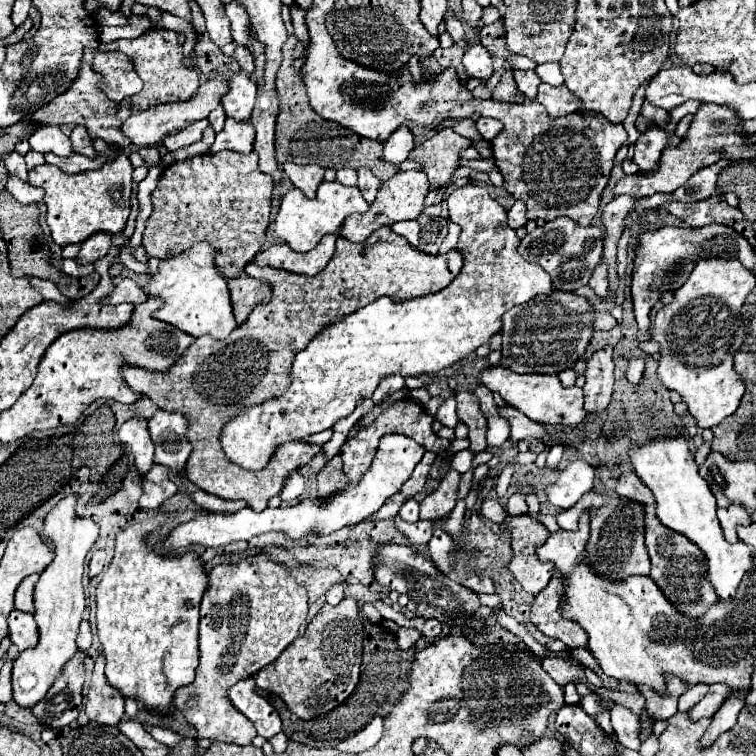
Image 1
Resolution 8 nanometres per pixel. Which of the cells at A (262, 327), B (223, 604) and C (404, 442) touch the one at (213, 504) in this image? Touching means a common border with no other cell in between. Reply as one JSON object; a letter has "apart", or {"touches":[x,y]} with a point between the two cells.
{"A":{"touches":[216,495]},"B":"apart","C":{"touches":[228,512]}}

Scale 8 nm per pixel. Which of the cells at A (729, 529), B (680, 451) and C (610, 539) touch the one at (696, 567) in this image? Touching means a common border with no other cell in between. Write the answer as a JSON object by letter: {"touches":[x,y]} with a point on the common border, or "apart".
{"A":"apart","B":{"touches":[677,532]},"C":{"touches":[643,527]}}

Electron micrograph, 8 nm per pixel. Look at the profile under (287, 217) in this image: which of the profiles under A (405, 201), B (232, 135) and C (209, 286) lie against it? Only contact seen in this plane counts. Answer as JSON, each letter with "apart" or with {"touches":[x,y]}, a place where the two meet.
{"A":{"touches":[351,214]},"B":"apart","C":"apart"}

